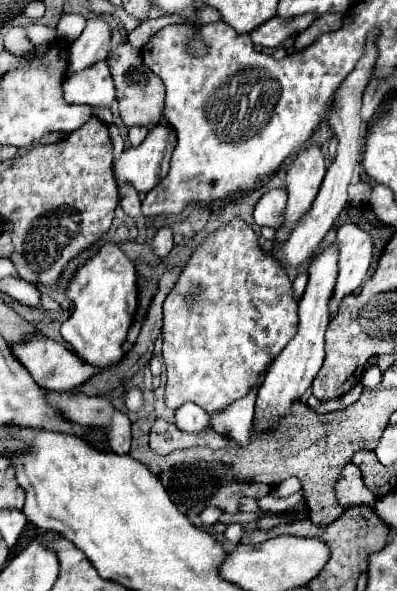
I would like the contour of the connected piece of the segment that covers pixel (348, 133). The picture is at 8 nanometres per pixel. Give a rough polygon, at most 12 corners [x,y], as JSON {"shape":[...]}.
{"shape":[[377,29],[333,95],[325,123],[339,145],[311,209],[279,261],[309,261],[347,205],[361,157],[361,97],[377,61]]}

